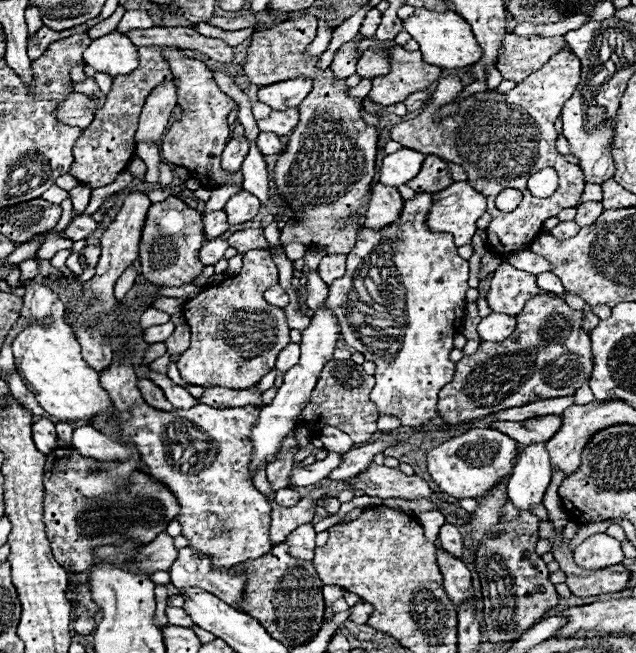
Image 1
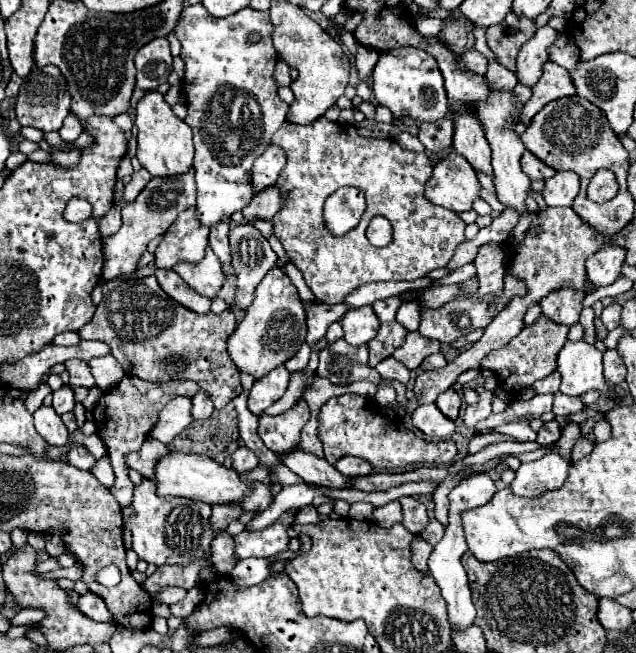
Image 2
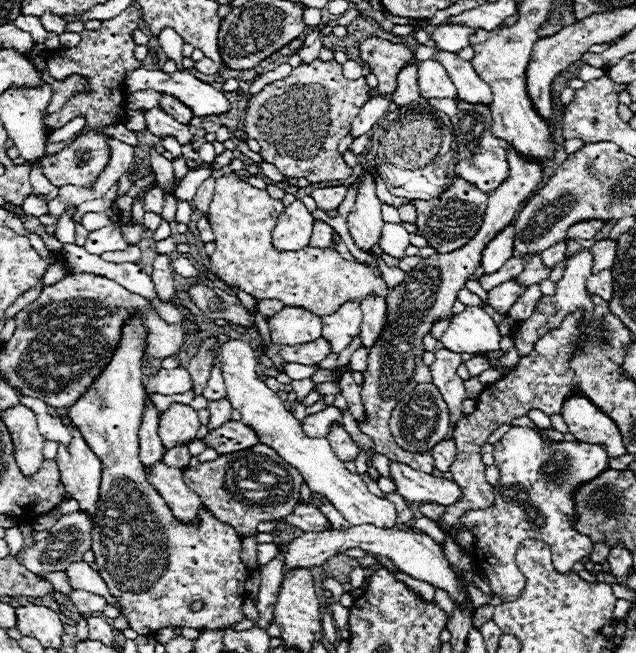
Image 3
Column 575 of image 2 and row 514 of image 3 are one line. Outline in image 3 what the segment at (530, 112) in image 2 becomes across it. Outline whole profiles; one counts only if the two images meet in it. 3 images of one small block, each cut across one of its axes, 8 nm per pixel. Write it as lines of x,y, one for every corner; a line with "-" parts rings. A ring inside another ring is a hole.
72,426
72,434
74,440
70,444
70,452
66,452
64,446
58,446
56,462
60,470
60,482
64,492
78,502
78,510
94,516
102,464
76,426

